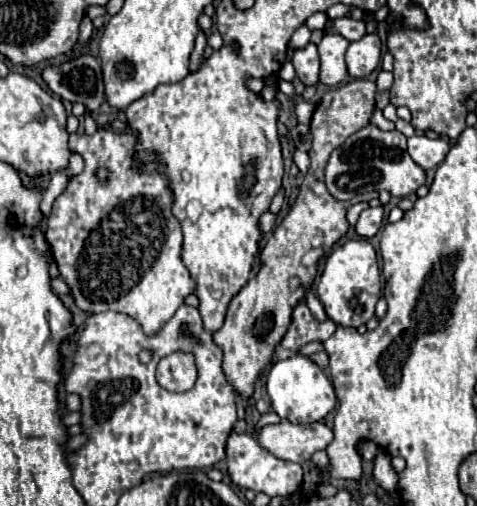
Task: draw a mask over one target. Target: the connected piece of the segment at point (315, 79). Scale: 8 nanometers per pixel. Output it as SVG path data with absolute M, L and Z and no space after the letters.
M313 43L295 51L293 65L295 65L297 77L301 83L305 83L307 87L319 83L319 55L317 55L317 47Z

